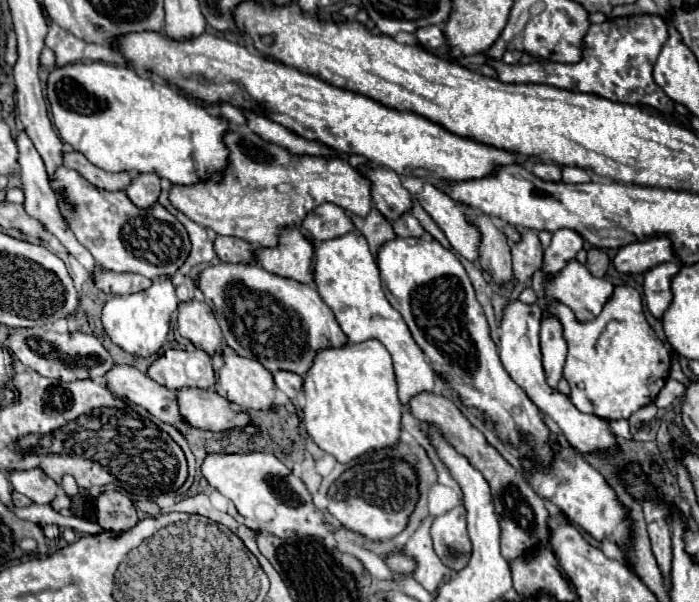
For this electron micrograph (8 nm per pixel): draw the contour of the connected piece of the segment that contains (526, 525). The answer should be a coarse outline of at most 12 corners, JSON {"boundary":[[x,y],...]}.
{"boundary":[[416,393],[432,425],[490,485],[506,561],[548,543],[548,511],[454,405]]}

